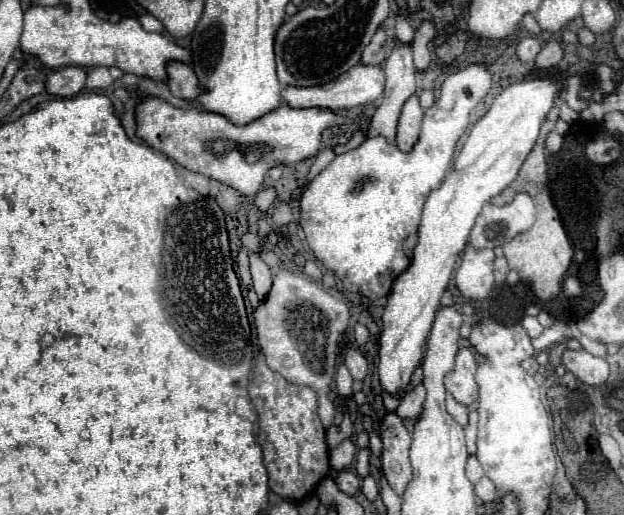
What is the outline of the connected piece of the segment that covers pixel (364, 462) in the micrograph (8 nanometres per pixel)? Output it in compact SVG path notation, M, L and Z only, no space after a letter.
M359 449L357 453L357 475L363 479L369 475L369 449Z

